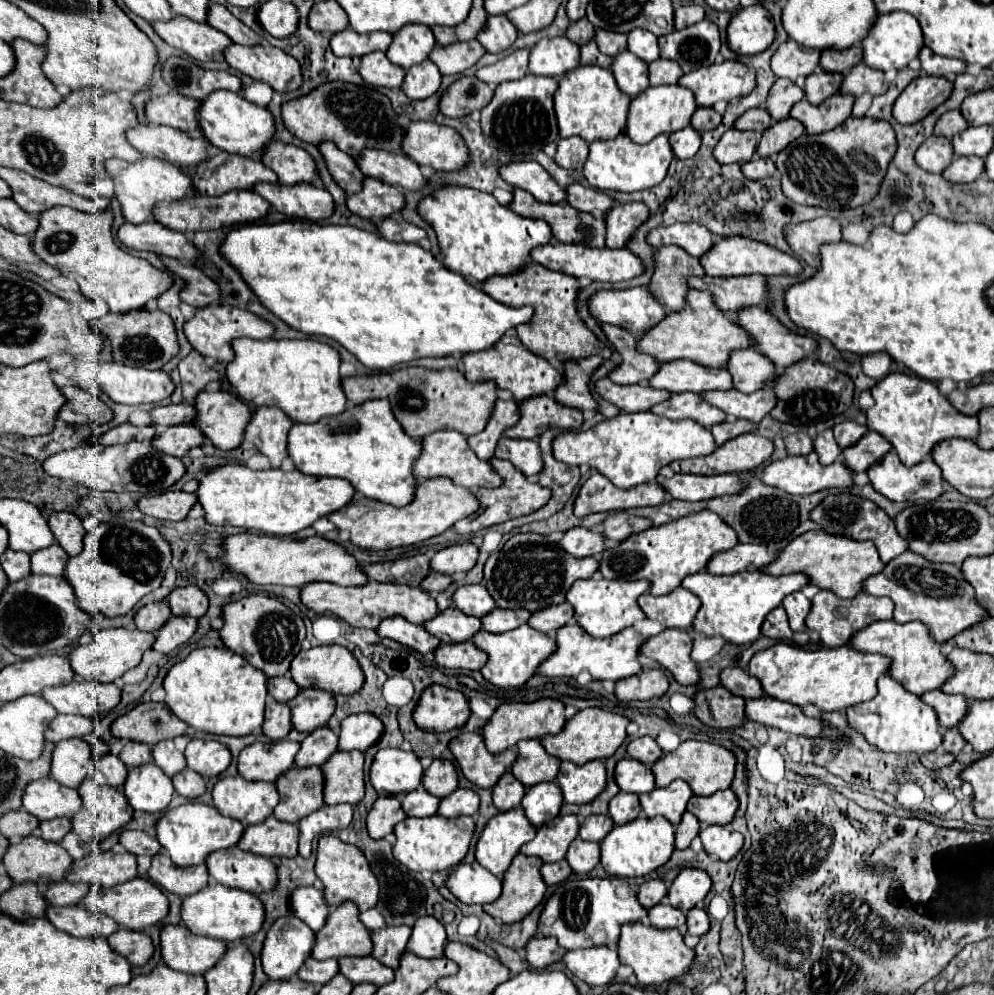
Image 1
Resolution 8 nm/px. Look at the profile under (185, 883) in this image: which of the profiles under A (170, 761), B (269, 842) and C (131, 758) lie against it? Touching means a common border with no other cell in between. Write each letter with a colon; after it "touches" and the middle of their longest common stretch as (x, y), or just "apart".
A: apart
B: apart
C: apart

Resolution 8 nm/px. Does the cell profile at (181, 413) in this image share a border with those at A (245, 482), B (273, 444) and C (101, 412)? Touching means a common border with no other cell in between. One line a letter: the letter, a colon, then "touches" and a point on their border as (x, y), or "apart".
A: apart
B: apart
C: apart

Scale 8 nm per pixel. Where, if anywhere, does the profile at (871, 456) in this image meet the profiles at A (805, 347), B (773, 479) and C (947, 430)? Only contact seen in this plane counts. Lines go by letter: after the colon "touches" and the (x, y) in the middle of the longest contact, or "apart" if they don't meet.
A: apart
B: touches (846, 465)
C: touches (882, 437)

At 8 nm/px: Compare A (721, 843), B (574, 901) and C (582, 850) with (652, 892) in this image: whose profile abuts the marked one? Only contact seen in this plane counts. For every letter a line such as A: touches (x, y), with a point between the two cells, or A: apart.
A: apart
B: touches (639, 900)
C: apart

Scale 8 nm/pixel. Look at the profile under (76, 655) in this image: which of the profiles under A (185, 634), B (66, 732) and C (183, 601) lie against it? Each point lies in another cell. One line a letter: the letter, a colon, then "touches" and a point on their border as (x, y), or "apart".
A: touches (154, 641)
B: apart
C: apart

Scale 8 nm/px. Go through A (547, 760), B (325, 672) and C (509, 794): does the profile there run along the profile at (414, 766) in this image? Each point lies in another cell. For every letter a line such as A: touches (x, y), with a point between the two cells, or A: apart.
A: apart
B: apart
C: apart

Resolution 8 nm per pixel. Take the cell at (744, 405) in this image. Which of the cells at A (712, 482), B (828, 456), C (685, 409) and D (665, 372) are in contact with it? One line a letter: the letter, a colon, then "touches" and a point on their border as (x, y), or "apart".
A: apart
B: apart
C: touches (714, 405)
D: touches (715, 389)

